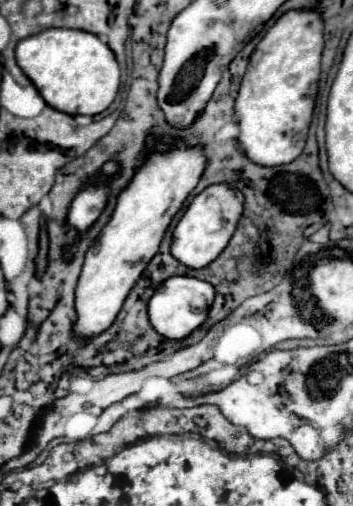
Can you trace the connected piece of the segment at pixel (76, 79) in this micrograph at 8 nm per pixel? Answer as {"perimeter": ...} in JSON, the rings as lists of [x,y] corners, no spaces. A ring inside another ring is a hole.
{"perimeter":[[[46,29],[16,45],[16,61],[38,93],[56,111],[68,115],[98,115],[116,99],[120,69],[106,43],[86,31]]]}

